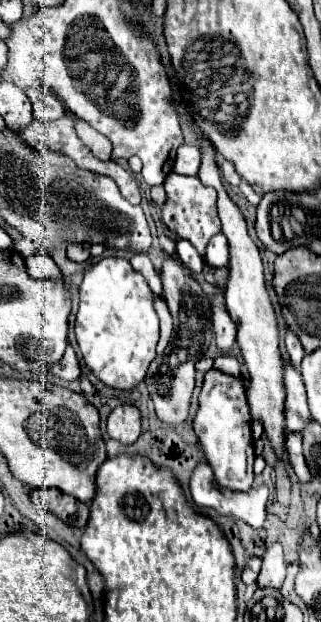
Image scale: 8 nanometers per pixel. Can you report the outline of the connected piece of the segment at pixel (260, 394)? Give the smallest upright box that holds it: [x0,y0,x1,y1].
[199,133,285,457]

